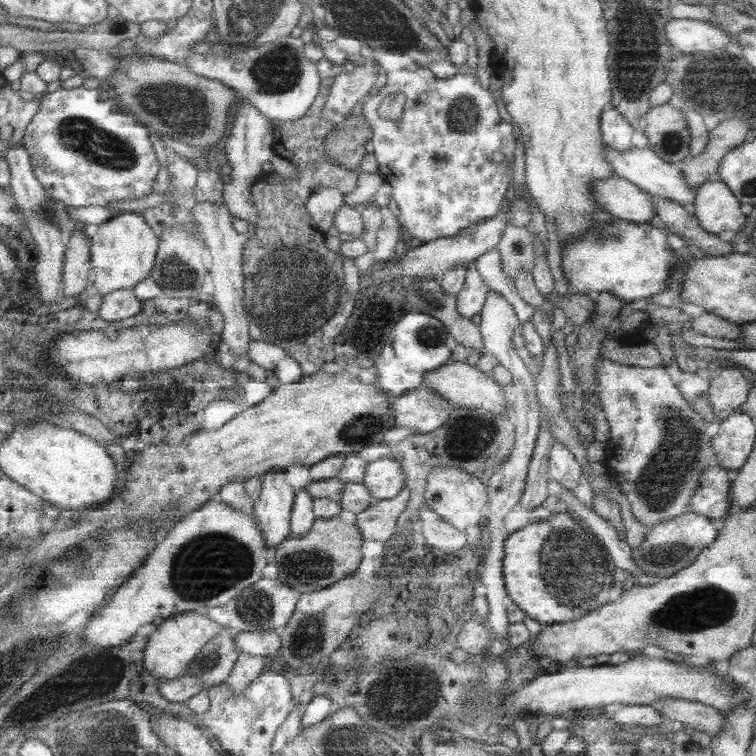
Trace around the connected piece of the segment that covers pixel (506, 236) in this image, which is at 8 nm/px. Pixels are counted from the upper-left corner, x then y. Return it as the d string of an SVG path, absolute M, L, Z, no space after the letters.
M510 223L505 226L496 250L501 257L502 271L510 280L514 280L520 270L532 273L535 265L533 240L526 227Z

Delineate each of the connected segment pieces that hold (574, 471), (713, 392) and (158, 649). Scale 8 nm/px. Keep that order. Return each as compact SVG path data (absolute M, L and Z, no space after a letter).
M560 441L554 443L547 456L546 476L549 480L554 480L564 489L572 491L577 486L581 474L582 466L574 454Z
M723 366L708 392L715 422L721 423L729 414L741 411L740 406L750 397L751 387L741 368Z
M190 611L179 613L159 622L148 639L145 665L156 678L176 680L187 675L189 668L201 652L223 631L223 626L212 620L207 613Z

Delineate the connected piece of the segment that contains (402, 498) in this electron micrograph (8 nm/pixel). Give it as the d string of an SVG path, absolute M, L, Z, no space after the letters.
M406 487L400 495L390 500L372 500L366 512L356 515L355 524L364 533L365 540L380 540L388 542L398 532L398 520L408 508L410 502L410 487Z

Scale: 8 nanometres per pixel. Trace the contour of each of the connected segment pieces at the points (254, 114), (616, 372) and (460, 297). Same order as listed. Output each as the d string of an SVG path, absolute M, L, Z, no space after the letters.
M243 98L237 113L234 117L234 124L231 124L230 136L227 138L225 151L222 153L233 171L231 182L225 187L225 204L233 212L233 215L240 220L246 220L251 227L251 235L256 234L259 226L260 209L258 208L256 197L254 196L255 186L258 182L265 179L264 164L270 162L276 156L274 150L274 130L273 122L268 115L257 109L248 99Z
M601 358L595 371L598 386L593 399L604 411L611 434L606 443L606 460L603 463L610 478L622 488L633 517L649 530L665 520L684 514L688 511L689 500L698 488L700 475L715 464L711 443L714 434L706 434L709 423L688 404L662 365L640 369L607 362Z
M471 264L466 271L466 277L462 290L456 294L457 311L466 319L472 319L474 315L481 312L486 296L488 296L488 286L482 281L480 273Z

